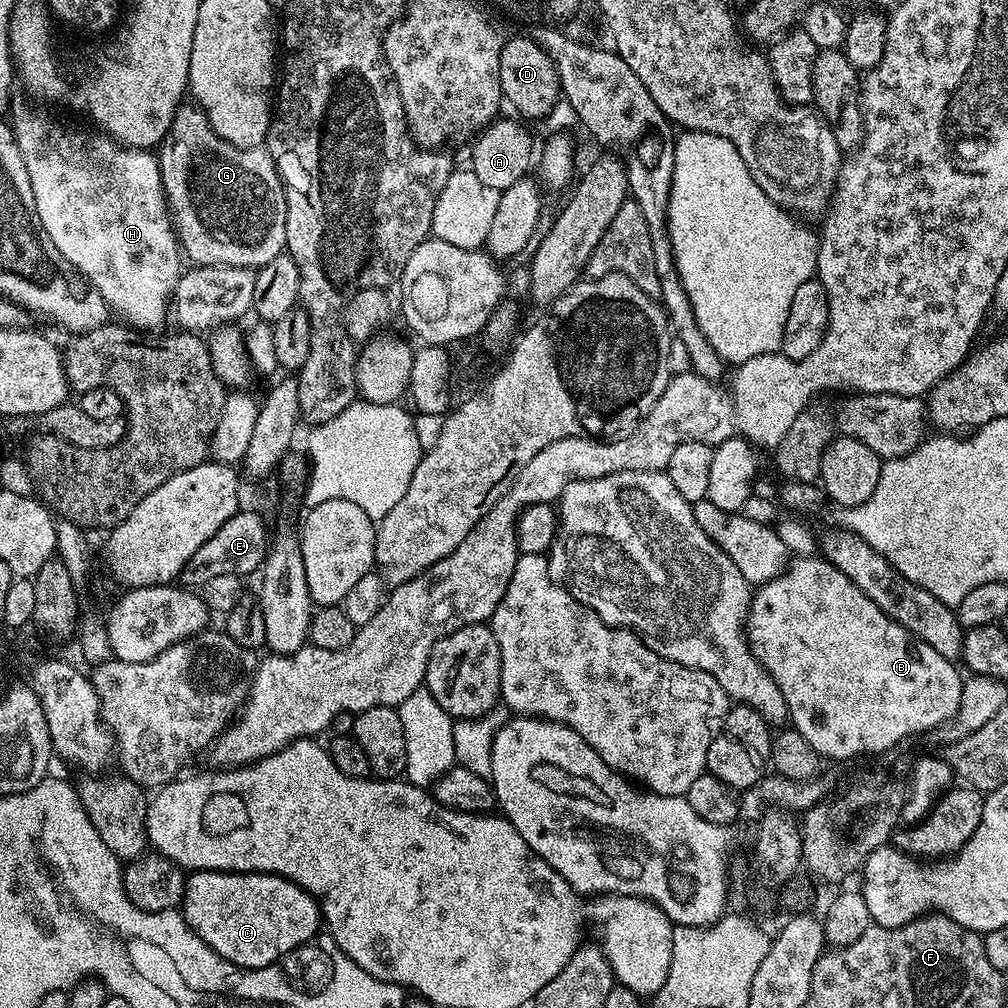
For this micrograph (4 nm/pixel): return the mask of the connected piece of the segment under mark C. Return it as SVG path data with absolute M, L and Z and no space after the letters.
M193 871L184 882L184 899L182 901L182 911L184 920L190 926L190 930L194 934L198 934L198 938L202 938L202 942L206 942L206 946L210 946L210 950L214 950L222 958L226 958L232 964L238 965L240 968L271 968L277 962L280 962L284 955L294 950L296 947L307 945L312 935L322 928L322 913L320 905L316 902L316 897L310 895L306 890L299 888L294 882L290 882L281 876L270 876L266 872L202 872Z

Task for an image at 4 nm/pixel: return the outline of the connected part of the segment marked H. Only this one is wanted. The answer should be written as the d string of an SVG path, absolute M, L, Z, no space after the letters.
M13 103L10 108L10 127L14 138L18 142L18 150L22 150L22 162L26 162L26 174L30 174L30 190L34 190L34 206L38 210L38 218L42 218L42 230L50 234L50 242L58 246L62 258L70 262L83 274L84 279L102 294L102 298L108 303L109 309L116 312L131 327L137 330L148 330L144 328L160 328L166 324L166 317L170 312L170 297L176 288L176 283L180 281L182 267L182 249L178 243L178 237L174 231L174 225L168 211L168 201L164 199L164 187L160 177L160 162L155 151L147 148L126 148L119 144L117 140L100 130L83 132L80 128L67 128L64 124L59 124L52 116L47 116L44 112L39 112L36 108L27 108L24 104Z

